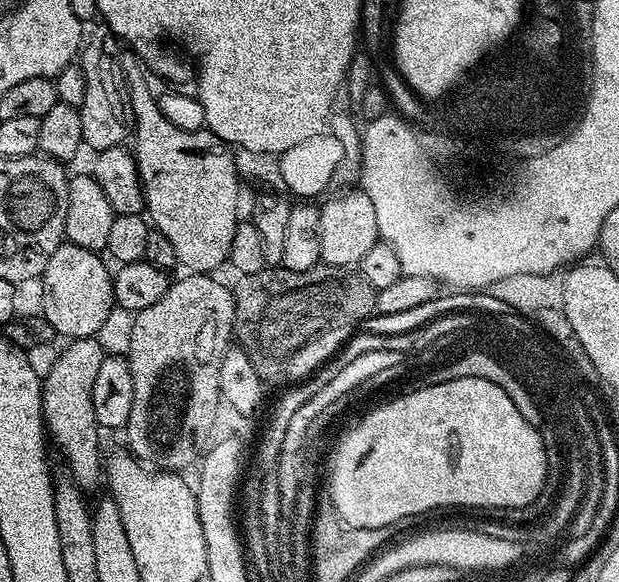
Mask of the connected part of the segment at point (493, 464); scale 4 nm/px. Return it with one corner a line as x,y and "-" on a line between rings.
464,377
444,381
440,385
425,387
419,391
406,391
400,394
399,399
391,403
382,403
375,411
370,411
361,416
361,426
354,431
349,438
339,438
338,448
332,455
334,462
334,487
328,496
336,505
336,513
349,527
363,527
364,529
376,529
377,527
394,527
401,519
410,519
413,515
422,515
425,511
434,511
437,507
529,507
537,504
542,490
546,487
546,471
548,471
545,457
544,441
540,433
528,423
527,415
520,413
516,405
512,405
512,397
500,389
500,385
492,385
490,379
480,377

